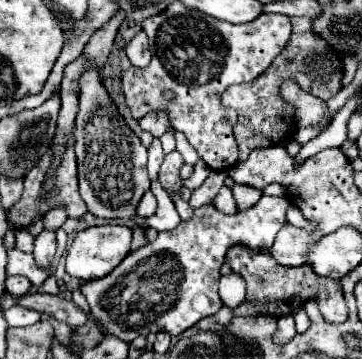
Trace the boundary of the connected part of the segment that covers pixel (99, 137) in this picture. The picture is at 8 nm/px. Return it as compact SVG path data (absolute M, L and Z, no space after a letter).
M98 69L86 71L80 77L80 111L76 117L74 137L80 195L86 201L88 211L106 219L134 219L136 205L150 189L146 147L130 131L122 115L116 111L116 105L108 99Z

